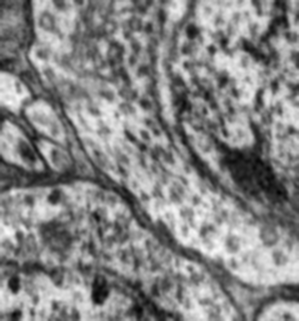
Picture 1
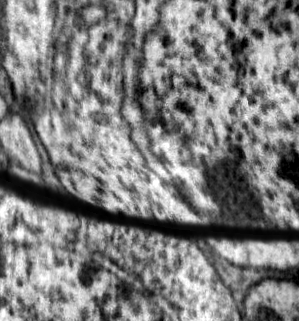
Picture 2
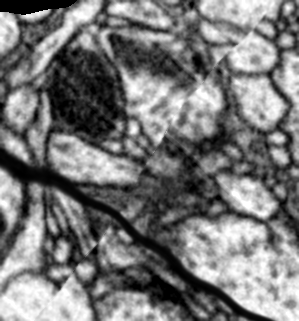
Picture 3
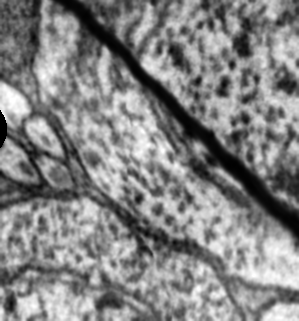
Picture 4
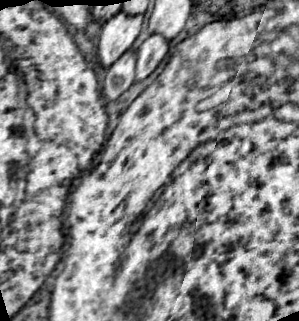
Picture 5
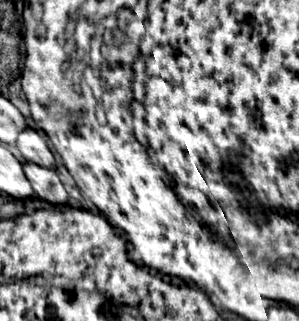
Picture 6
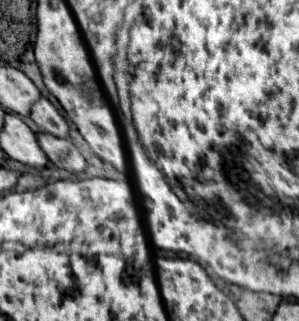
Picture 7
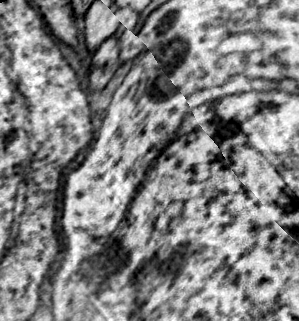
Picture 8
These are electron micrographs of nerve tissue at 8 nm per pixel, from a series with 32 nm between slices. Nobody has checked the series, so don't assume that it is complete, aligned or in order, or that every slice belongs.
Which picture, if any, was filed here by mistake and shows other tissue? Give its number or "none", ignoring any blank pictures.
3

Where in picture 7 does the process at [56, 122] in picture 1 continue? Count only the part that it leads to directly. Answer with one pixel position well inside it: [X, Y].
[49, 119]

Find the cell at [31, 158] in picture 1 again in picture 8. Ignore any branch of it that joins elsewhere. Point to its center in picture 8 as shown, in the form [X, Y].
[102, 18]

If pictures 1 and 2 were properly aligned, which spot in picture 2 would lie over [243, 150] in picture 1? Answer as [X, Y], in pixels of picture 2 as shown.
[219, 163]

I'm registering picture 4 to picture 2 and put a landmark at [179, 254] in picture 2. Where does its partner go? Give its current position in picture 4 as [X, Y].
[191, 272]

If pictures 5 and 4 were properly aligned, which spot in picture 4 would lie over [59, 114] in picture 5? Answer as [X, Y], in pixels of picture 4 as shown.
[70, 242]

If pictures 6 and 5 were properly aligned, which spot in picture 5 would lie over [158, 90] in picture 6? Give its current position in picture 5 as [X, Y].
[249, 131]

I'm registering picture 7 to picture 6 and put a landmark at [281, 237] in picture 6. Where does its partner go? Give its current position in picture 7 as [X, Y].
[291, 229]

